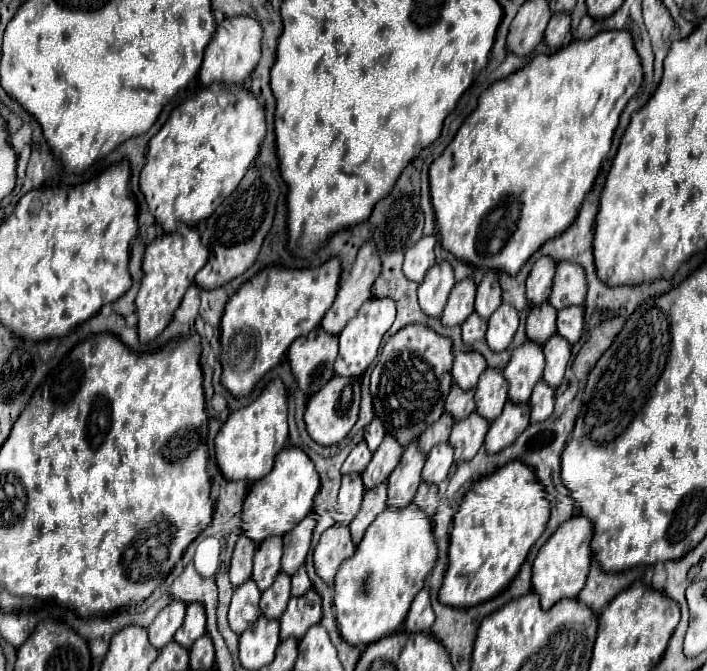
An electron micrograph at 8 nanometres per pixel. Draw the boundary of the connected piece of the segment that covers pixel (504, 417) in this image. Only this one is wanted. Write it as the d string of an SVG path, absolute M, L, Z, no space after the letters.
M513 401L505 403L501 417L491 421L491 429L485 437L485 449L489 453L497 453L511 445L529 425L529 405L517 405Z

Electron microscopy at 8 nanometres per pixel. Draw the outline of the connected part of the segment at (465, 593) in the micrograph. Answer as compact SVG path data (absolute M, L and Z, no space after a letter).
M513 459L477 481L463 497L453 517L449 567L445 571L439 601L453 607L473 607L499 595L517 575L529 549L545 531L549 501L533 469Z

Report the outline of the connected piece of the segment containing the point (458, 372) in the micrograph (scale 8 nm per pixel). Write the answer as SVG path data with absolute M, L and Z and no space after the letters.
M465 351L465 353L455 355L451 375L453 375L453 381L459 387L473 389L477 385L477 381L479 381L479 375L485 369L487 369L485 357L479 351Z

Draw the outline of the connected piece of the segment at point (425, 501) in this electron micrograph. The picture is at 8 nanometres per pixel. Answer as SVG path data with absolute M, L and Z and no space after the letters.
M423 481L423 483L419 485L419 491L417 491L417 495L415 495L413 503L415 503L417 507L421 507L423 511L433 513L433 511L439 507L437 485L429 485L429 483L425 483L425 481Z

